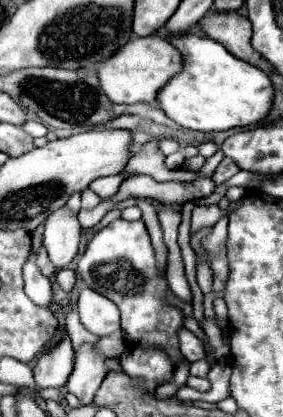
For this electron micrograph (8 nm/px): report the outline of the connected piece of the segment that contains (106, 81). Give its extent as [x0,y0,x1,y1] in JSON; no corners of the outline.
[97,36,181,104]

